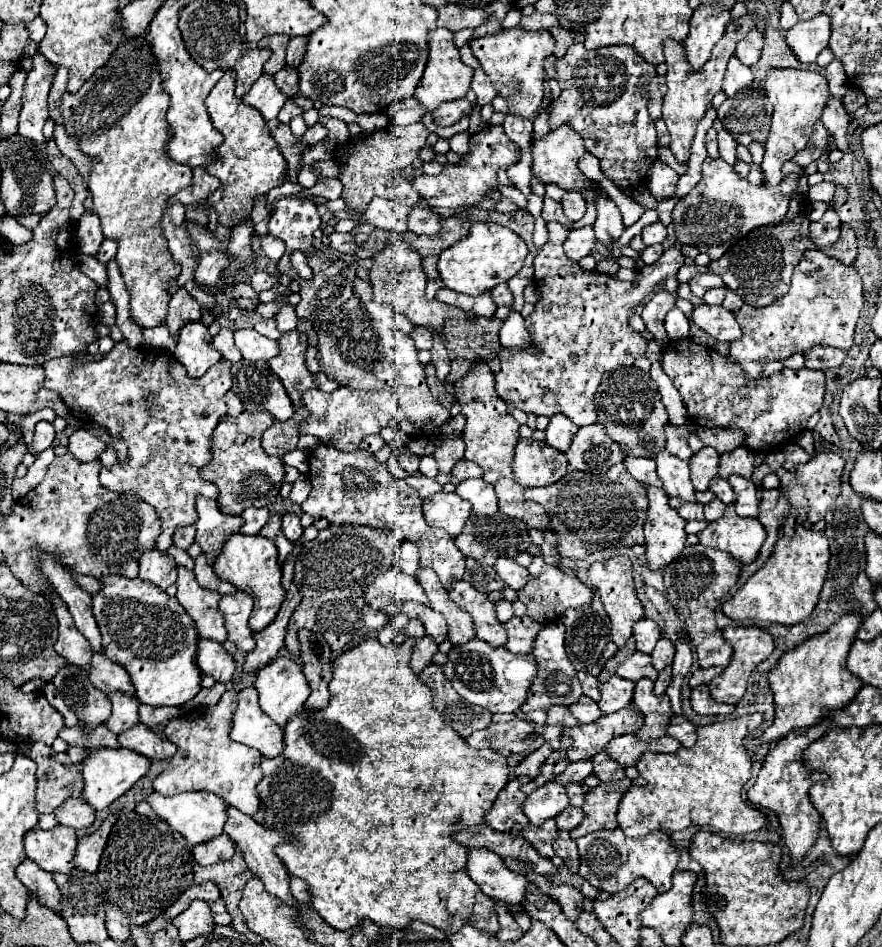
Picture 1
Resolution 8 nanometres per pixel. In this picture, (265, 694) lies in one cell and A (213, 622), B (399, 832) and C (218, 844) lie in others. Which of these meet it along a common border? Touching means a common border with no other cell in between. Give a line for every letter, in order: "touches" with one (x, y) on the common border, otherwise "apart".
A: apart
B: touches (292, 716)
C: apart

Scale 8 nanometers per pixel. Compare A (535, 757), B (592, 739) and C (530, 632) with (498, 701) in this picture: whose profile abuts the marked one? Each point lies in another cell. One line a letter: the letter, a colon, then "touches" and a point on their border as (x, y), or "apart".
A: apart
B: apart
C: touches (516, 653)

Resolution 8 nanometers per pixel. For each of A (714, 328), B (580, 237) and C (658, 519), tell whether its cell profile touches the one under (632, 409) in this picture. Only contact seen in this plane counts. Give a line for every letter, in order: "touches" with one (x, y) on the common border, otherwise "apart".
A: apart
B: apart
C: apart

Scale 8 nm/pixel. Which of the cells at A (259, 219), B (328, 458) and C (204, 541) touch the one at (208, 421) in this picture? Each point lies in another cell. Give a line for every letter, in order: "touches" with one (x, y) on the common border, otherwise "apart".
A: apart
B: apart
C: touches (195, 503)

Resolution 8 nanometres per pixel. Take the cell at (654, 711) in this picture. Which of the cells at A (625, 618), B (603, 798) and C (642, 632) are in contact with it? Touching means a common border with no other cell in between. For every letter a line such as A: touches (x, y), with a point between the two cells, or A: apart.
A: apart
B: apart
C: apart

